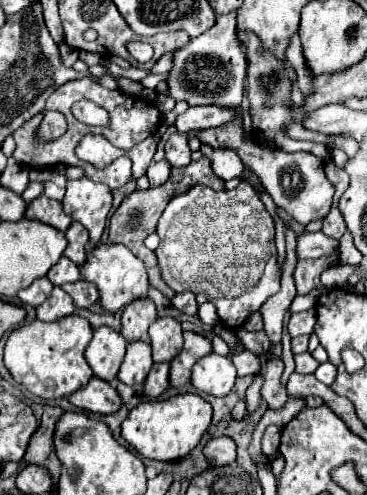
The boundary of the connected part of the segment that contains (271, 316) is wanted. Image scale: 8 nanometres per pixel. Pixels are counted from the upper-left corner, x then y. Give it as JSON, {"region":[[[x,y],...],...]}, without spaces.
{"region":[[[287,228],[287,256],[283,262],[283,274],[281,274],[281,290],[277,296],[269,298],[269,302],[265,302],[265,306],[259,310],[263,314],[263,322],[265,322],[265,334],[269,336],[269,340],[273,344],[281,342],[281,332],[283,332],[283,316],[285,310],[291,306],[297,290],[295,290],[295,282],[293,282],[293,268],[297,266],[297,254],[295,254],[295,234]]]}

